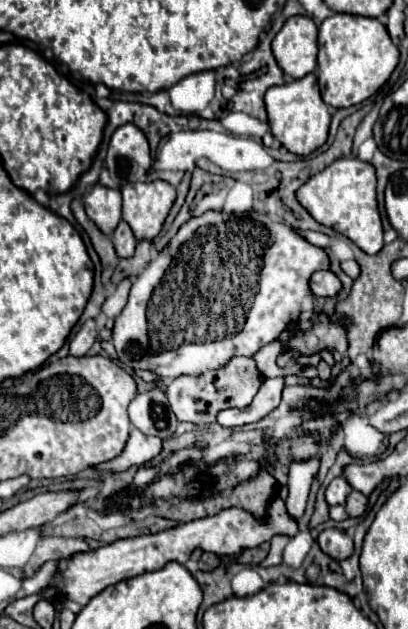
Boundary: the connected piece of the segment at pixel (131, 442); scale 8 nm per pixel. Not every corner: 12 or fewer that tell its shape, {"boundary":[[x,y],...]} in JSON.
{"boundary":[[132,429],[128,449],[96,469],[118,473],[142,467],[162,451],[160,437]]}

